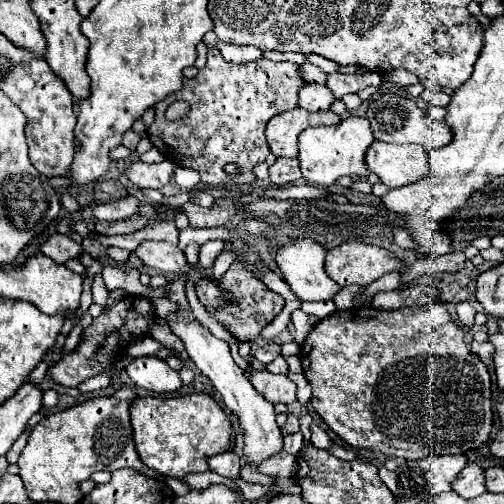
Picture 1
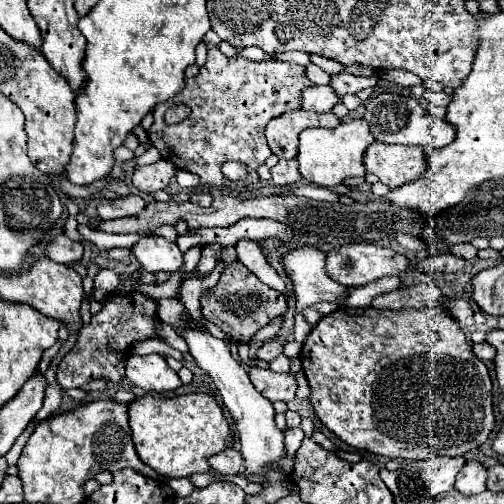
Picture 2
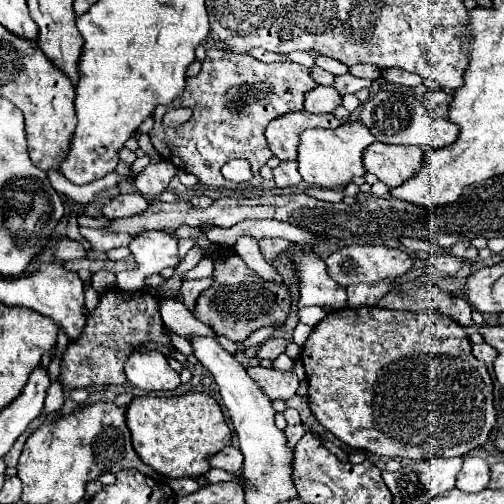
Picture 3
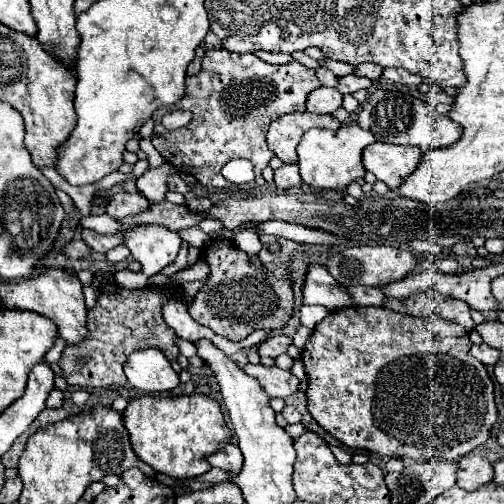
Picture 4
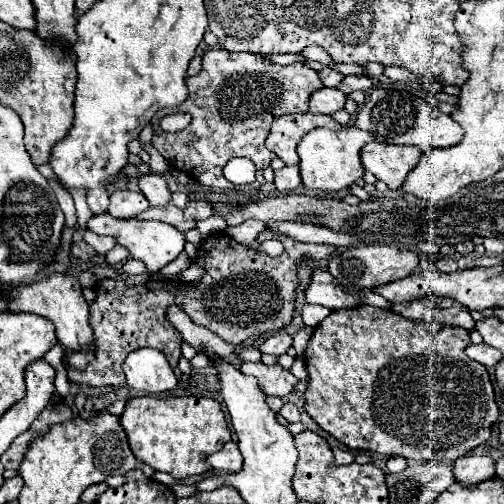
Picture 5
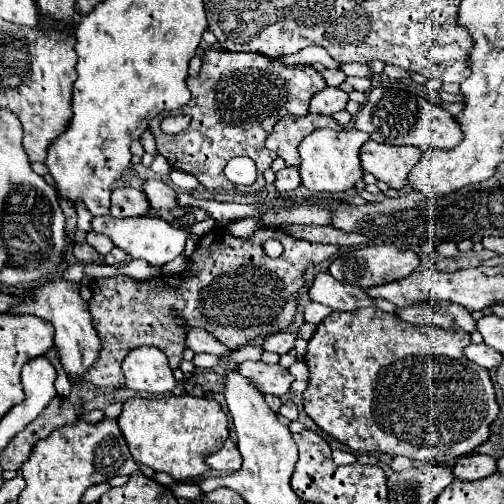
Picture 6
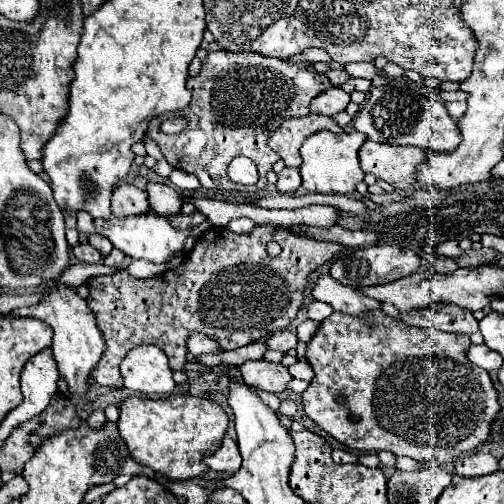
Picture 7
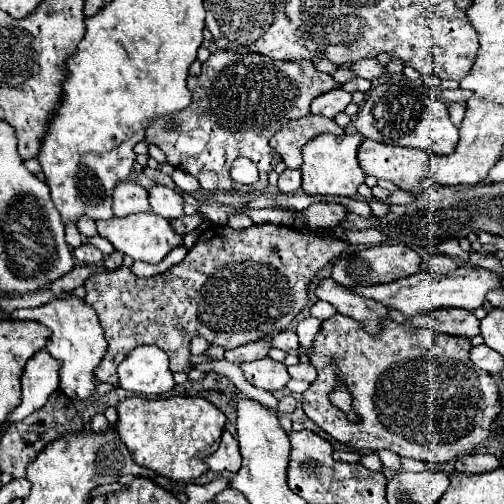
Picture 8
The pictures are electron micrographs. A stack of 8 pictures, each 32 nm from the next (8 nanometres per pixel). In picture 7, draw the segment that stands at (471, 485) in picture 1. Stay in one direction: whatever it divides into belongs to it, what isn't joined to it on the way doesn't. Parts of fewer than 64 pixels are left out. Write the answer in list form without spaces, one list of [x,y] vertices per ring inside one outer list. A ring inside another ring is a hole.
[[[468,454],[456,460],[454,464],[454,474],[466,476],[466,478],[476,478],[476,476],[486,476],[498,470],[498,460],[492,454]]]

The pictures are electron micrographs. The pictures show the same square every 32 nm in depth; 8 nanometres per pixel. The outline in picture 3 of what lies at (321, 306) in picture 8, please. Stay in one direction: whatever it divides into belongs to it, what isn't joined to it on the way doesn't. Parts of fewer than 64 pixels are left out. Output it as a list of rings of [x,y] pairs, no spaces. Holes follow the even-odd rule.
[[[308,306],[308,308],[302,308],[302,310],[300,310],[300,320],[302,320],[304,324],[312,326],[312,328],[314,328],[324,316],[326,316],[326,312],[324,312],[320,306]]]

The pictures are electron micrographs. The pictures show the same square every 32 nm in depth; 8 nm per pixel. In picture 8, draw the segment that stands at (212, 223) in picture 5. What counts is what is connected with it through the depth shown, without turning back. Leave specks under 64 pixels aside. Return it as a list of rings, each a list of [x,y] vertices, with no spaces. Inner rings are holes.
[[[146,212],[146,214],[132,214],[126,218],[110,218],[110,220],[96,220],[96,228],[98,234],[104,236],[106,240],[112,242],[112,246],[120,252],[124,252],[124,256],[132,258],[132,260],[146,260],[152,264],[162,262],[170,250],[182,246],[184,236],[176,234],[174,228],[170,226],[170,222],[162,216],[156,216],[154,212]]]

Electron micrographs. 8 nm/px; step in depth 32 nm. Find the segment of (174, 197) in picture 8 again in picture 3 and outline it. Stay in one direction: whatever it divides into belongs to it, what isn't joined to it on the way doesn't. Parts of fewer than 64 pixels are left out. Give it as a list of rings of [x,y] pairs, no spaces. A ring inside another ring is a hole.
[[[160,160],[158,164],[148,164],[140,174],[134,178],[134,186],[140,194],[148,198],[156,198],[158,192],[166,190],[172,176],[176,176],[176,166],[168,160]]]

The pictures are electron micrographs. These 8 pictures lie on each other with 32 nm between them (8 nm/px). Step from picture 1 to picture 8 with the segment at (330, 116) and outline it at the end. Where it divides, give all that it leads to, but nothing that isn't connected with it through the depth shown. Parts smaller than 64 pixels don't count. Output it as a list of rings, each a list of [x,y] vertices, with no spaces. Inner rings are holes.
[[[308,114],[298,120],[288,120],[272,138],[270,146],[282,156],[284,164],[288,168],[300,168],[302,166],[302,156],[300,148],[312,138],[318,136],[320,132],[332,132],[336,136],[342,136],[344,130],[326,116],[314,116]]]

